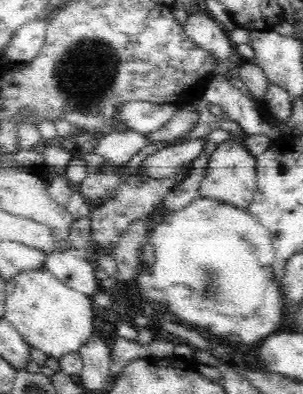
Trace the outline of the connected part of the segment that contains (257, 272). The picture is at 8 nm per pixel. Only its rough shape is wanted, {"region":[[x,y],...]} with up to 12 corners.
{"region":[[207,143],[163,197],[147,304],[209,341],[281,329],[271,234],[200,197]]}

